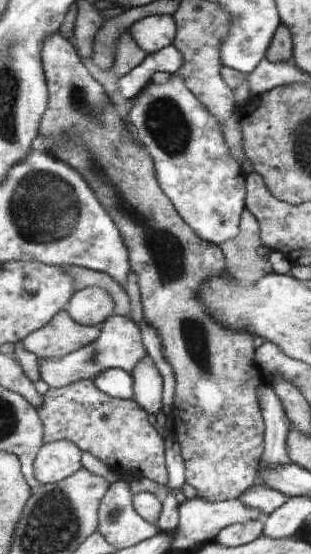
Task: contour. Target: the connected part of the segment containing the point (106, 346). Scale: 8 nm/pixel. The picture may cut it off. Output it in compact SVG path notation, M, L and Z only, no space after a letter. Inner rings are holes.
M111 315L101 325L101 335L93 344L71 352L61 357L61 359L39 358L38 368L40 379L45 381L50 388L62 388L79 380L93 379L109 368L119 368L131 373L140 361L147 359L145 342L139 333L136 323L128 316Z

